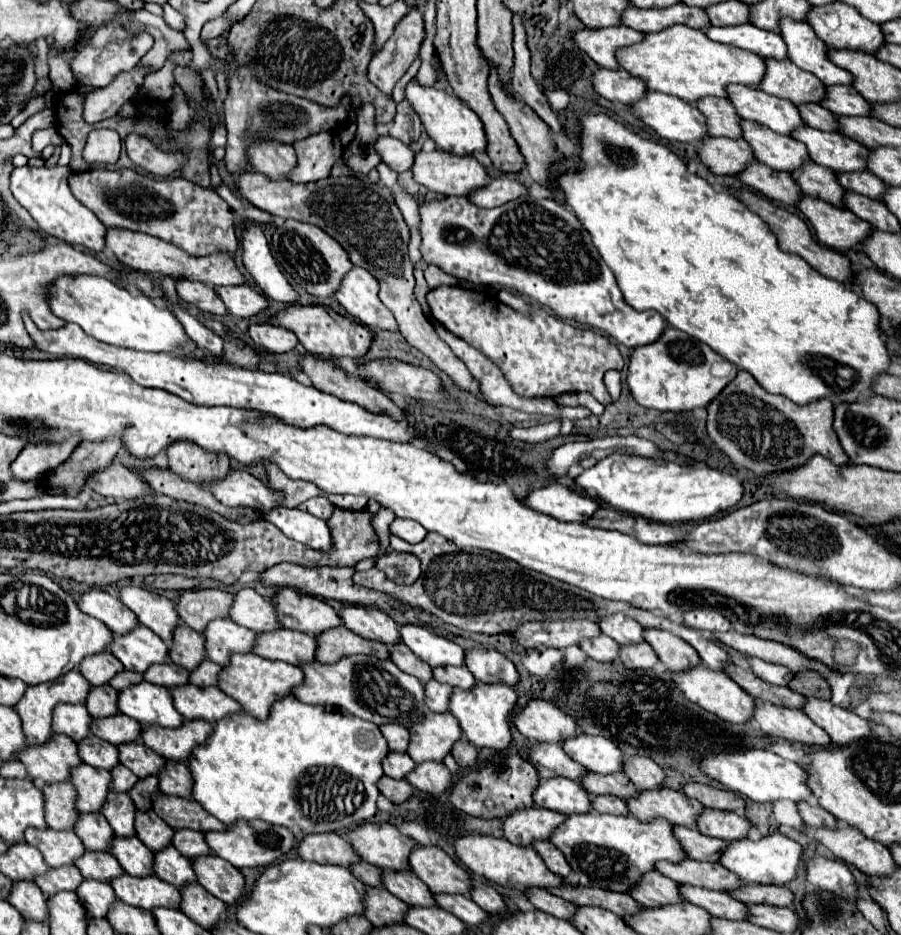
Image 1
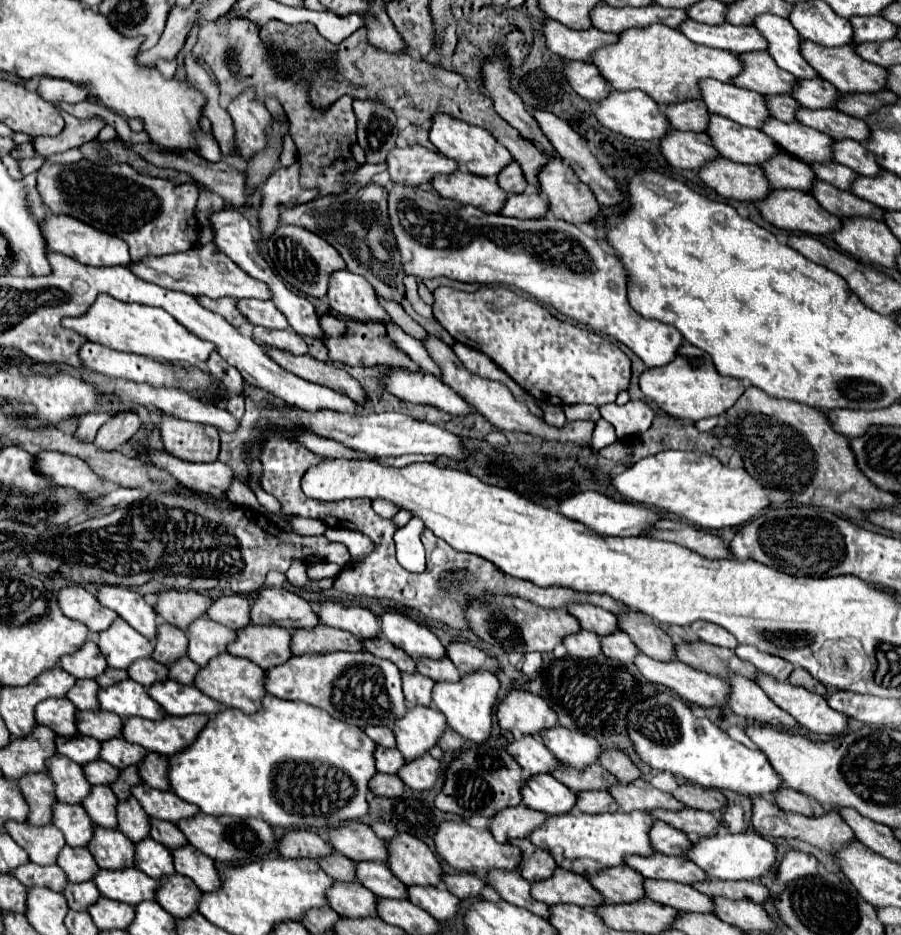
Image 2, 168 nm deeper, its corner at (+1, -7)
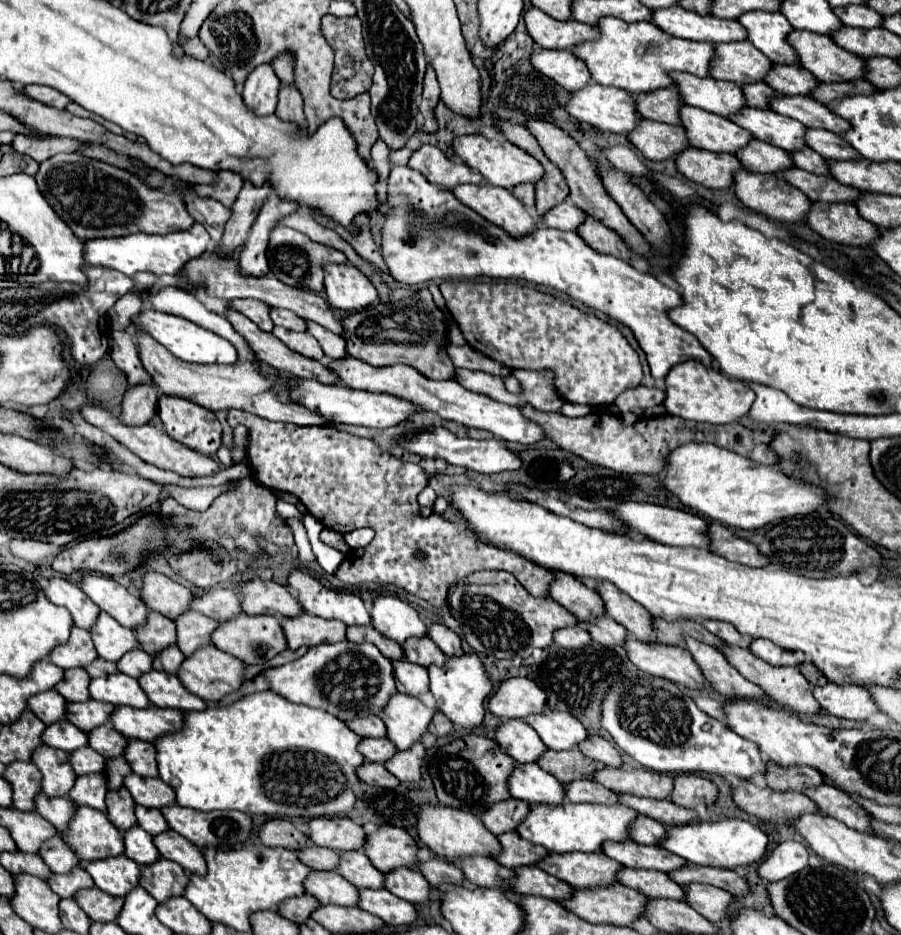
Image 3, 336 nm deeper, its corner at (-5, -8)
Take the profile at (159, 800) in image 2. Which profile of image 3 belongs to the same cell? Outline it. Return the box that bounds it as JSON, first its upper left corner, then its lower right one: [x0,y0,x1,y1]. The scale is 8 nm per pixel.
[124,774,176,808]

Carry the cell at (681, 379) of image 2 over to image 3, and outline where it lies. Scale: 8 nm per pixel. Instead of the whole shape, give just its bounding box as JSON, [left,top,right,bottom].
[664,360,756,424]

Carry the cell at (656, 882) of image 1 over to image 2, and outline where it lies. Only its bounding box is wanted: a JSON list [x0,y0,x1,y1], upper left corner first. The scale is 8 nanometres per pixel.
[588,867,644,903]

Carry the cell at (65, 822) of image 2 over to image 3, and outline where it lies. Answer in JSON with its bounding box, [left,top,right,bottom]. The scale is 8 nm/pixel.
[36,792,76,832]

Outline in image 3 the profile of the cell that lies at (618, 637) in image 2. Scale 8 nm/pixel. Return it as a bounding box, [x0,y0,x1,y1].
[584,616,628,648]

